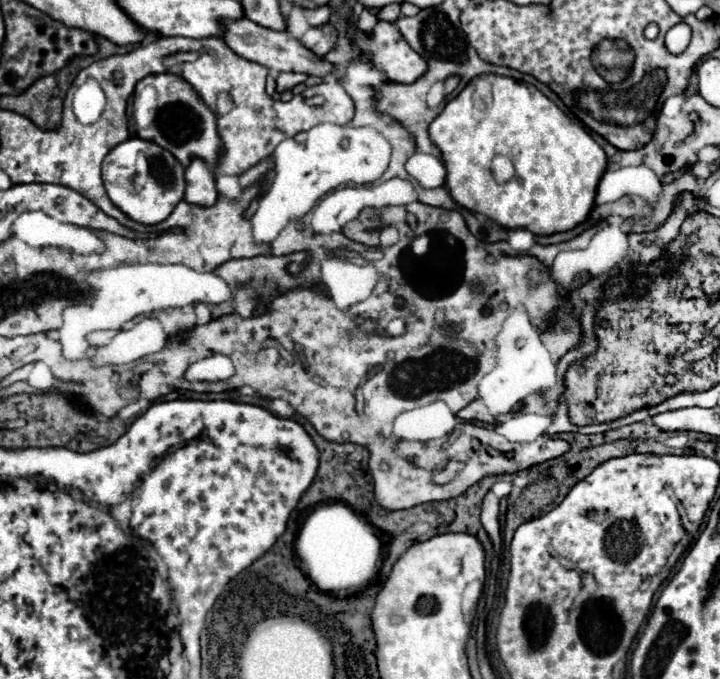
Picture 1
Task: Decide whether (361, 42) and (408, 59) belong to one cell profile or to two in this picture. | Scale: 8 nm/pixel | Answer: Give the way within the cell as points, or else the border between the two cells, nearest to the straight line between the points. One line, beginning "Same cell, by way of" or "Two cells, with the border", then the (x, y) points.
Same cell, by way of (385, 52)

